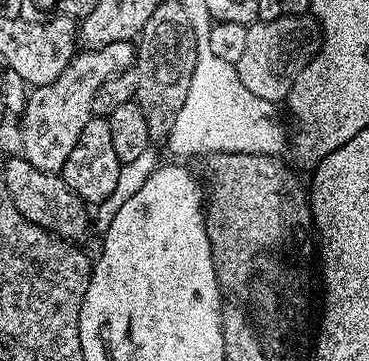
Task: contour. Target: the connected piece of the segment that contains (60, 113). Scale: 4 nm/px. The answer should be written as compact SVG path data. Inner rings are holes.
M114 41L114 45L102 45L95 49L84 49L73 58L72 64L41 87L32 87L24 111L18 116L20 123L20 147L22 157L34 165L34 169L63 172L66 157L70 157L82 129L94 118L94 97L106 81L106 77L129 70L135 64L136 49L129 41Z

